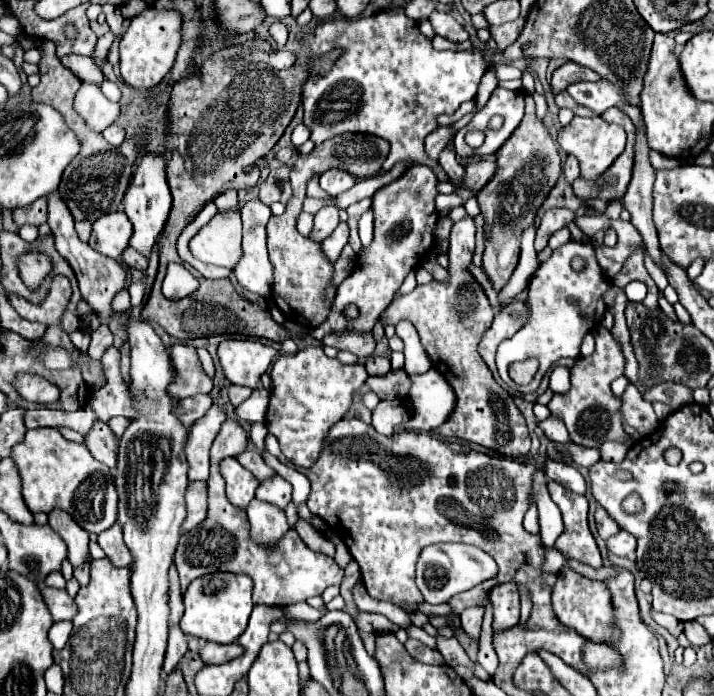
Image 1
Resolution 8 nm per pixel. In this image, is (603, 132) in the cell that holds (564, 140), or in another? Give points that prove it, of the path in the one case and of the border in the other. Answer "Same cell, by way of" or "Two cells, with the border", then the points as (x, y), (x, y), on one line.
Same cell, by way of (584, 136)

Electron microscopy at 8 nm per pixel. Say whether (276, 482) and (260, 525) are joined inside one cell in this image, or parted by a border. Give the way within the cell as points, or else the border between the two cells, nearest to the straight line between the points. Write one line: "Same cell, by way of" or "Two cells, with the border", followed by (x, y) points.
Two cells, with the border (256, 497), (257, 500), (262, 500), (263, 502), (274, 504), (274, 507), (279, 507), (284, 510)

